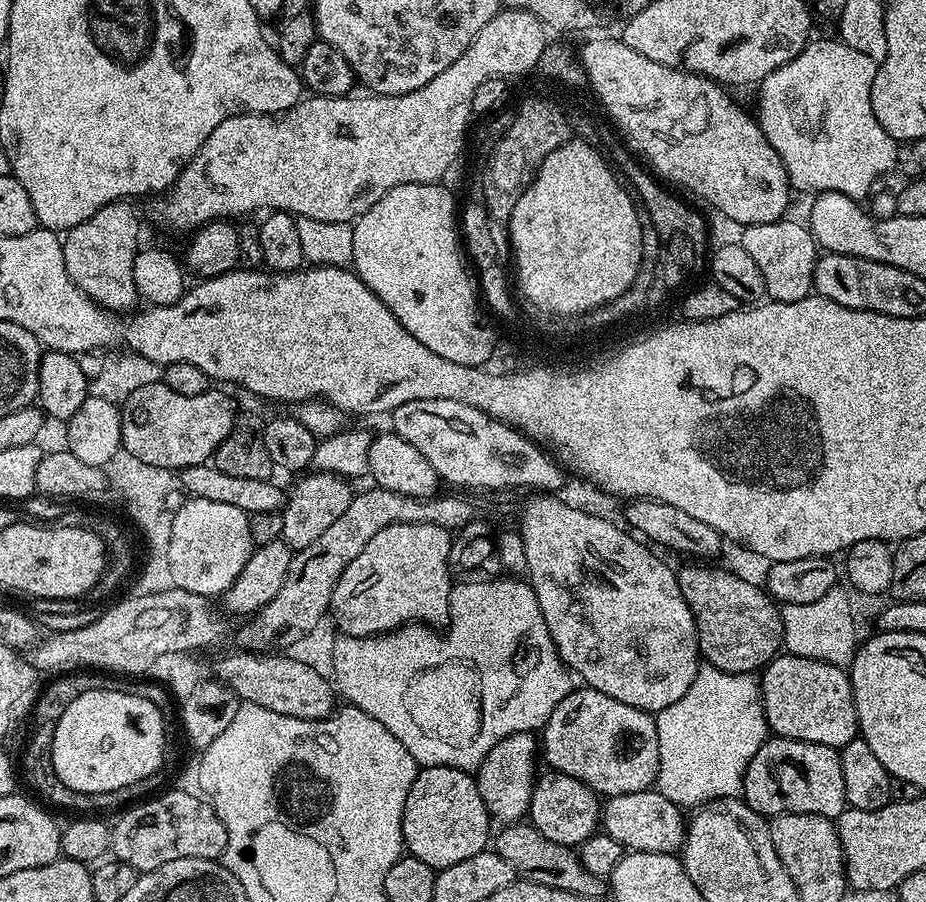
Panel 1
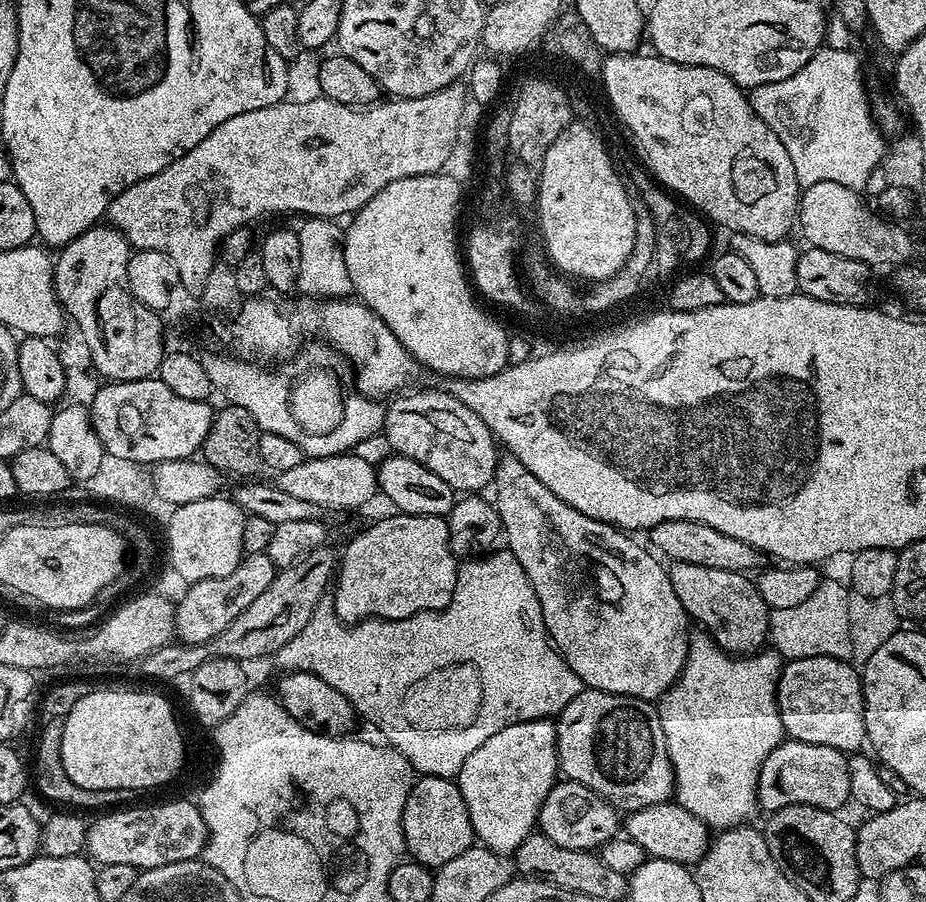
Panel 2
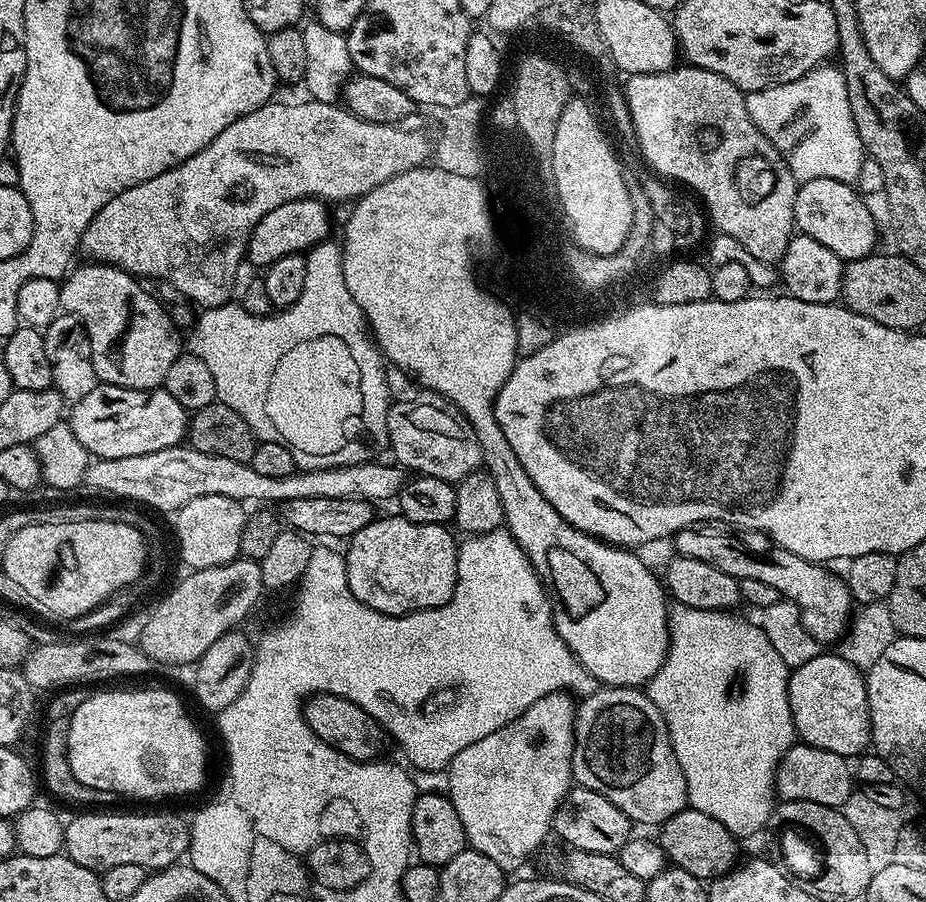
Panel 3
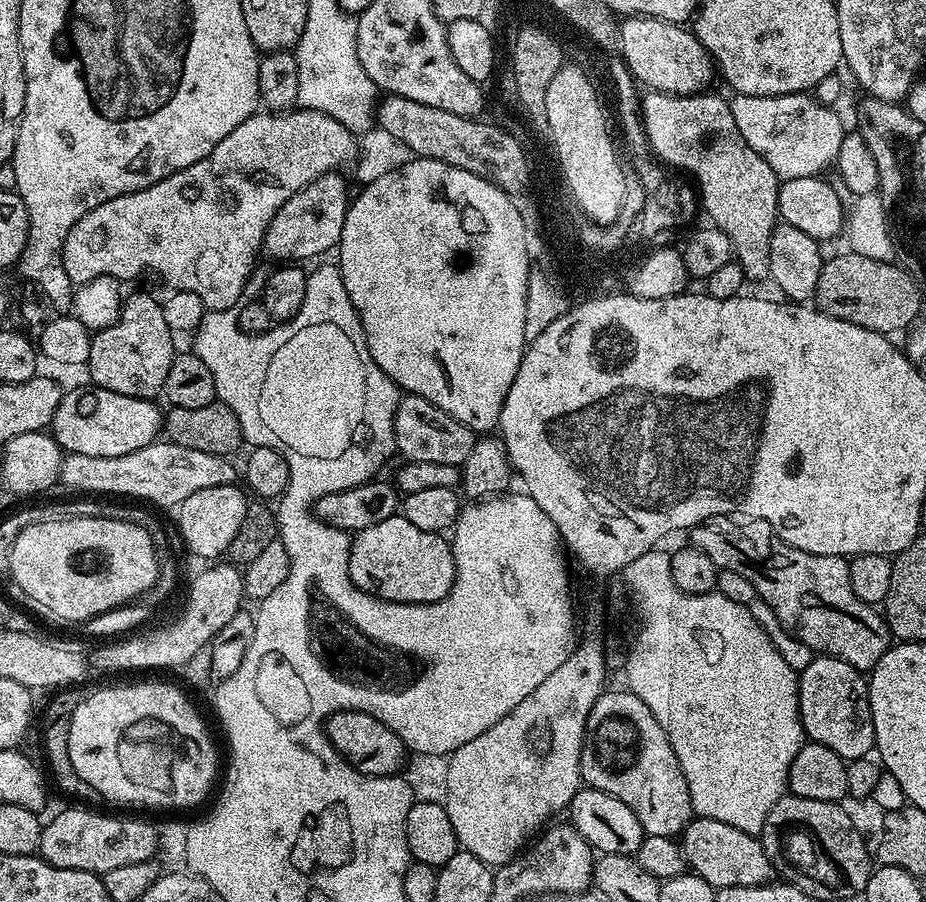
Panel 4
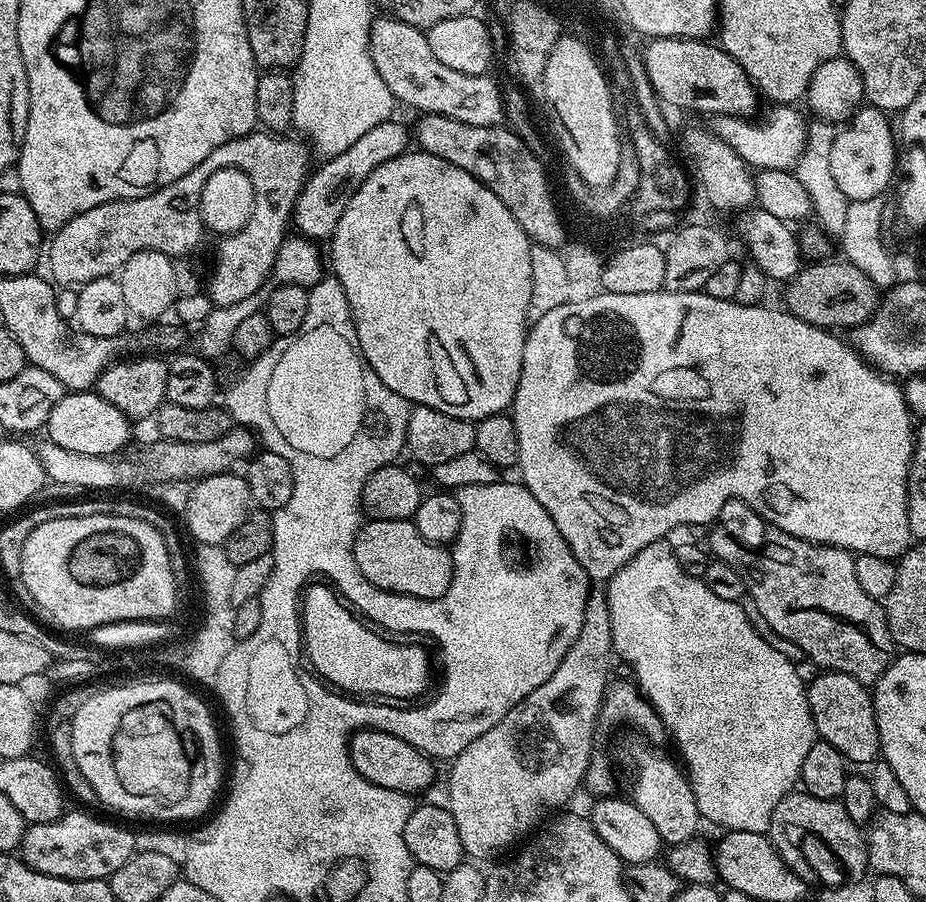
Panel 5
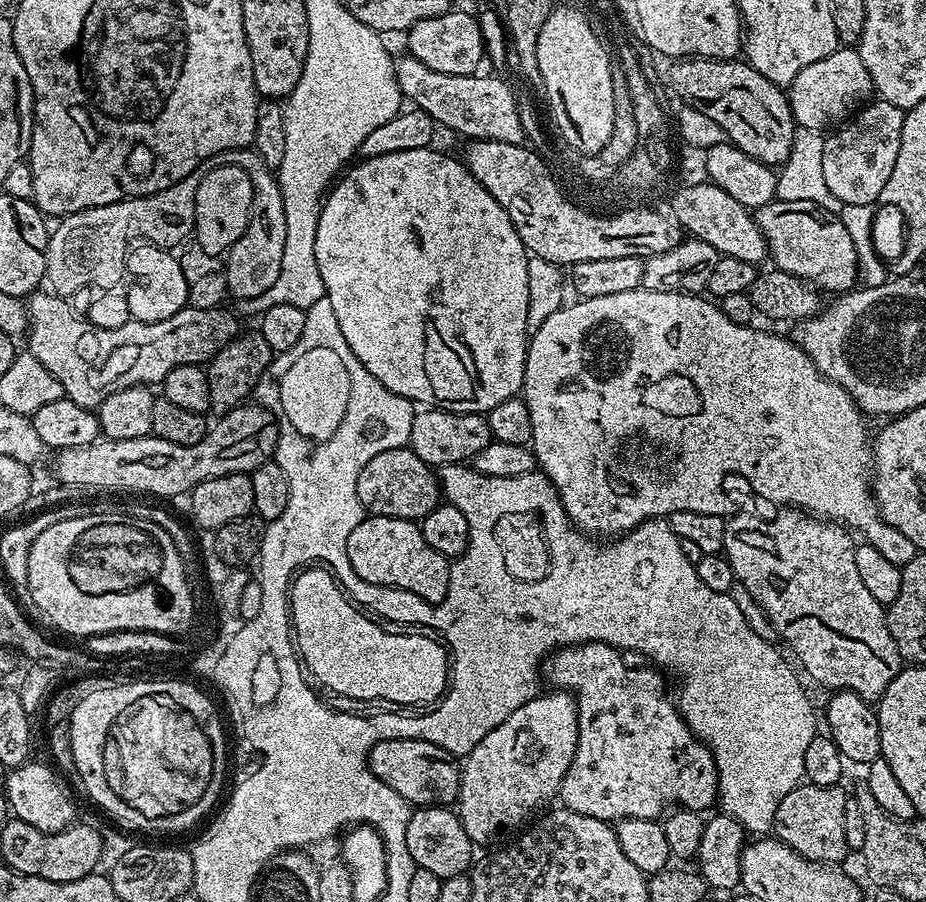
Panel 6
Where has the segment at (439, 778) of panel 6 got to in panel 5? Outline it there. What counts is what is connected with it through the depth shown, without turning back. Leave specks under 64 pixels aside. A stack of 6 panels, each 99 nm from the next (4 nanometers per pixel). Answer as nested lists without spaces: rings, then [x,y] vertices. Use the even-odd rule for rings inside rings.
[[[361,728],[348,737],[348,761],[352,764],[353,772],[368,780],[375,788],[398,790],[409,794],[417,794],[423,788],[428,788],[435,778],[432,769],[433,761],[424,753],[419,752],[410,742],[402,742],[394,734],[386,734],[378,730]]]

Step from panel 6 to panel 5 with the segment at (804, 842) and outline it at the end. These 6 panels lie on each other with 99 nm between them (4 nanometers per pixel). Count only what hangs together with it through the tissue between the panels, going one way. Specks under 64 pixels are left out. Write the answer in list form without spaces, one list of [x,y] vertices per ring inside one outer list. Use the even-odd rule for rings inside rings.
[[[793,790],[785,794],[778,806],[774,806],[774,814],[770,818],[766,835],[788,867],[795,870],[797,876],[801,876],[803,872],[810,871],[813,865],[800,853],[799,846],[784,833],[784,828],[797,828],[800,832],[809,832],[810,835],[817,836],[832,851],[833,858],[849,872],[849,877],[860,878],[869,871],[868,842],[865,833],[861,825],[856,824],[854,818],[850,818],[850,814],[846,814],[846,806],[839,800],[814,798],[803,790]]]

